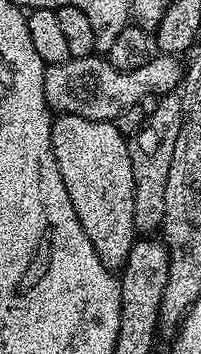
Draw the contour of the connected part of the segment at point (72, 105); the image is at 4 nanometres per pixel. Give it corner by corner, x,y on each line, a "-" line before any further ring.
92,55
89,57
72,57
65,63
49,65
43,71
43,98
47,100
47,108
56,114
77,115
81,119
90,121
114,122
118,113
123,113
126,109
131,109
134,105
139,105
150,93
154,95
166,95
174,93
184,84
185,65
178,56
152,56
150,61
146,61
141,67
133,71
121,71
113,67
111,62
103,55

